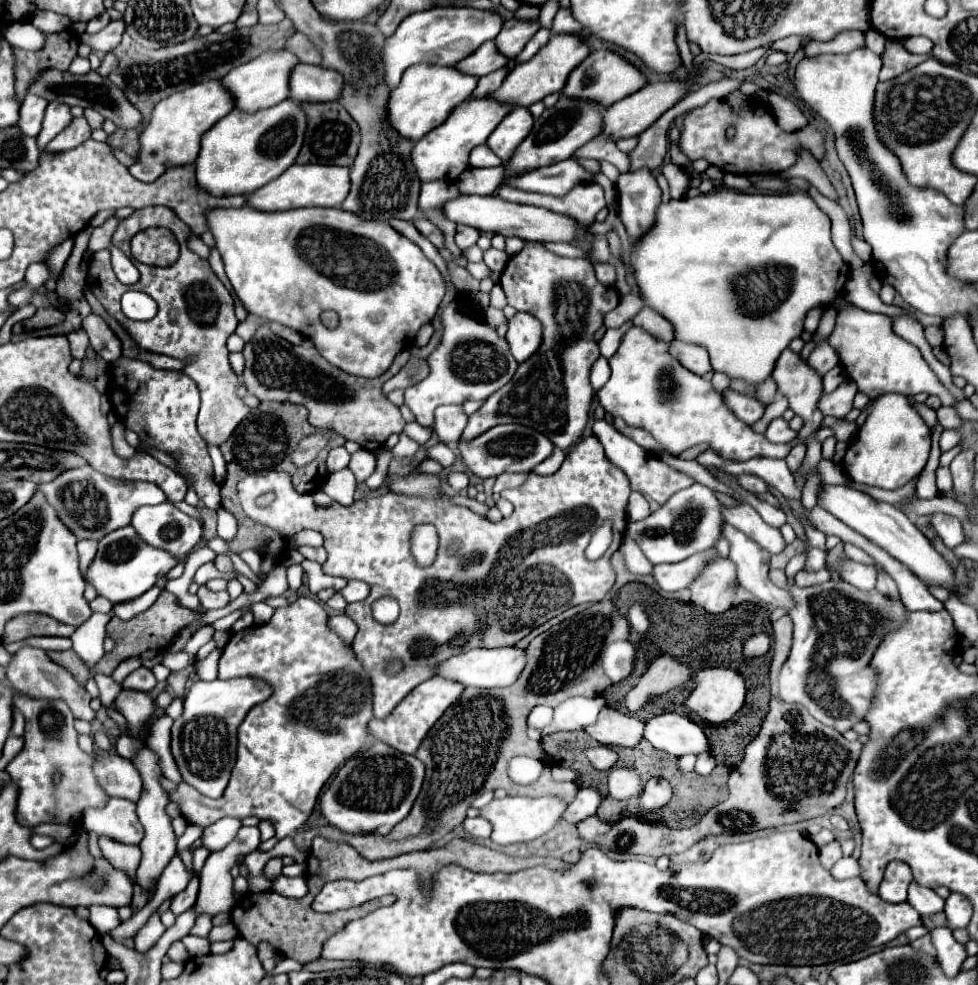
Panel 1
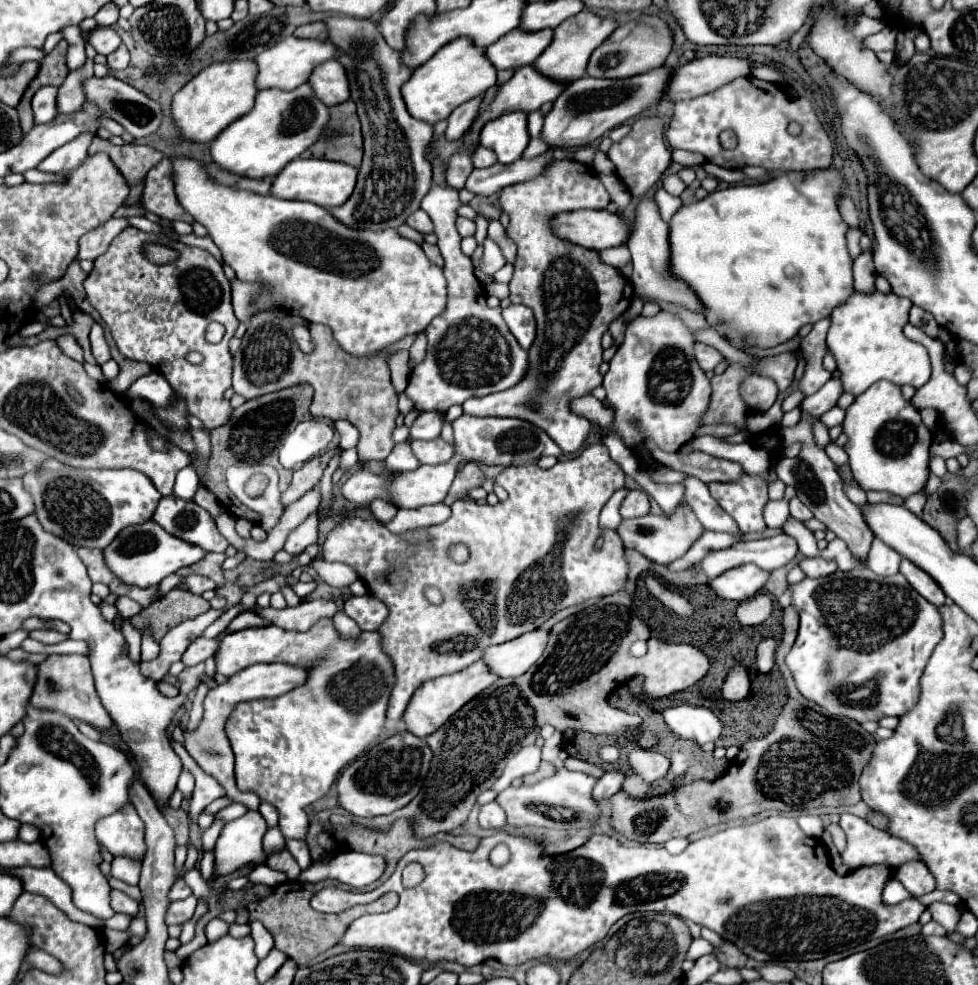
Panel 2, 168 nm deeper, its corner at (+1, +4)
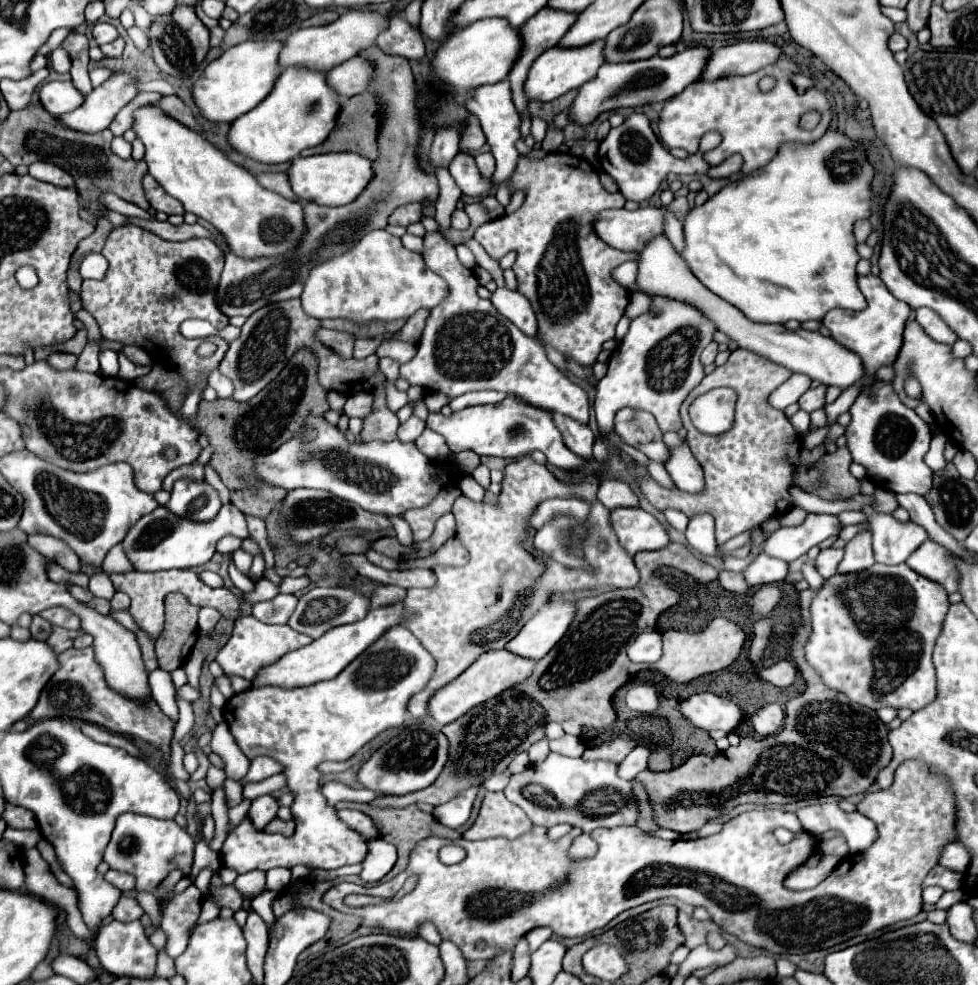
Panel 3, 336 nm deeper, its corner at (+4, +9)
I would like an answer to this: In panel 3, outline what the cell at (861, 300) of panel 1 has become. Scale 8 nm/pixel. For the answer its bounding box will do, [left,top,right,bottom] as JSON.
[915,308,957,344]

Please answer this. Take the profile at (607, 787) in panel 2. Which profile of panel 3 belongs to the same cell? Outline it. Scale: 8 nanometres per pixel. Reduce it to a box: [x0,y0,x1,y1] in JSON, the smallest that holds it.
[617,746,649,780]

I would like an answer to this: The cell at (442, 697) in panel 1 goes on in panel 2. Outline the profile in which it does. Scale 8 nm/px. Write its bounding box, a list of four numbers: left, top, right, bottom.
[406,661,498,737]

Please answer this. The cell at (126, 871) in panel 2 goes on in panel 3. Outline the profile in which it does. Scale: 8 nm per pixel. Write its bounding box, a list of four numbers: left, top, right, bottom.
[105,870,135,892]

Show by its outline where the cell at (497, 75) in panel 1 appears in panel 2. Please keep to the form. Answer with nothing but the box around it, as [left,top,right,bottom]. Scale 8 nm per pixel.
[446,95,484,141]

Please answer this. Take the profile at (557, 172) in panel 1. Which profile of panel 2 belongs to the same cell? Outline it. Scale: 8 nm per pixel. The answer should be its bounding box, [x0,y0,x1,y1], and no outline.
[464,151,552,197]

